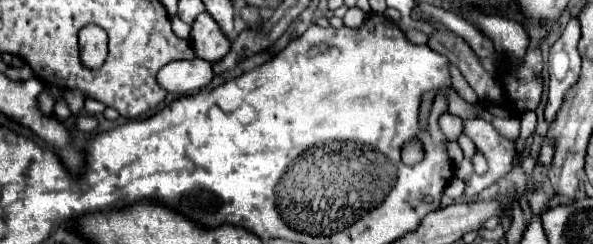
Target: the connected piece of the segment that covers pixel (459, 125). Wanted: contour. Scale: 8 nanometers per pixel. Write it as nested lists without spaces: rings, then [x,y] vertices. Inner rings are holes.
[[[443,114],[443,116],[439,118],[439,124],[441,124],[443,134],[445,134],[449,140],[457,140],[457,138],[463,134],[463,122],[461,122],[459,116]]]

